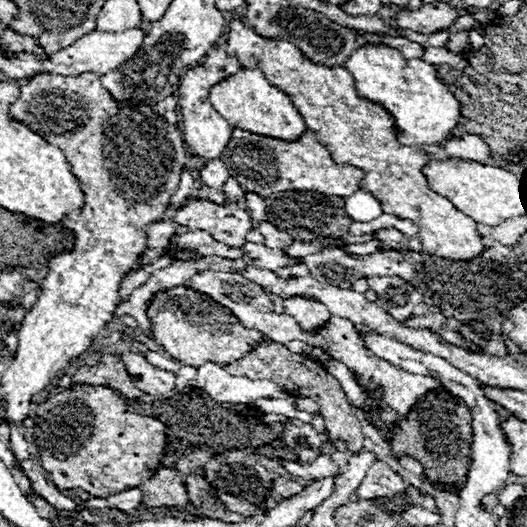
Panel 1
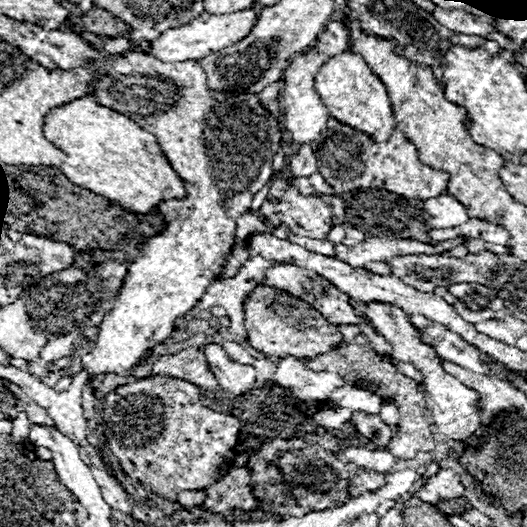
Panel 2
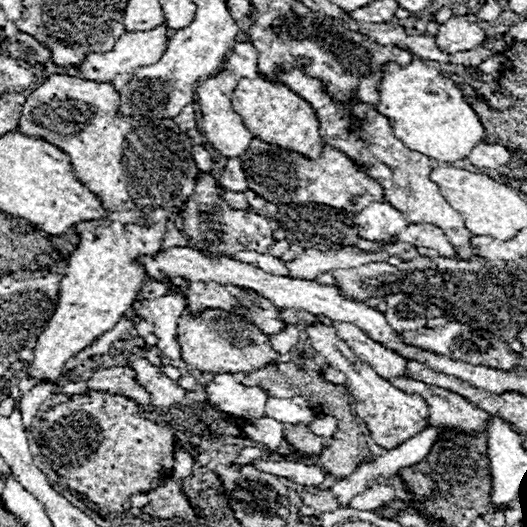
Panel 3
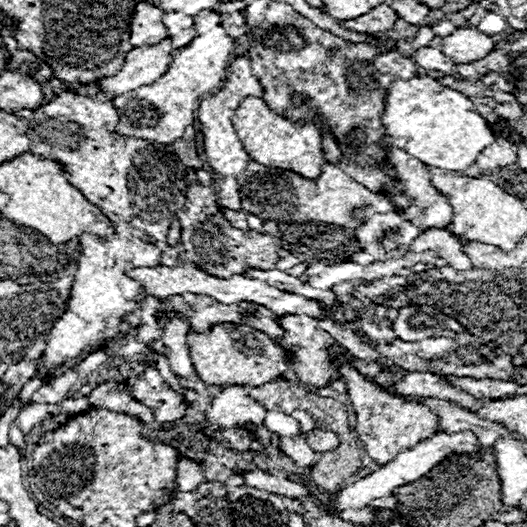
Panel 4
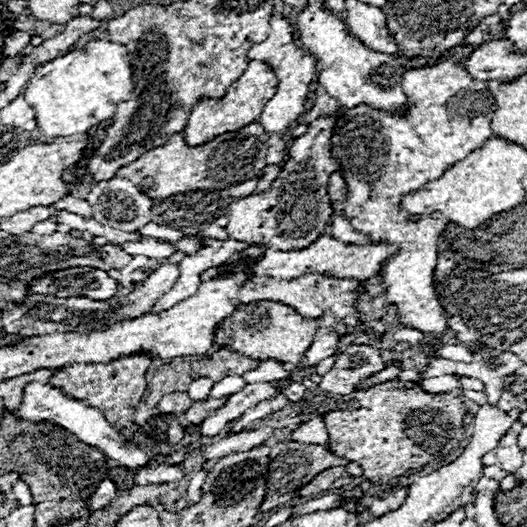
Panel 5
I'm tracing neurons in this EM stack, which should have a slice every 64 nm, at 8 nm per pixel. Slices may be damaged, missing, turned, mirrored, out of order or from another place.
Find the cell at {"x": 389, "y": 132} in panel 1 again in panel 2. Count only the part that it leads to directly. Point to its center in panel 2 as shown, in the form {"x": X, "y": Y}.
{"x": 421, "y": 109}

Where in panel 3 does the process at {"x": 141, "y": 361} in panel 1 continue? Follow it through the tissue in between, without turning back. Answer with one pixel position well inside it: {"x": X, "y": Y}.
{"x": 165, "y": 392}

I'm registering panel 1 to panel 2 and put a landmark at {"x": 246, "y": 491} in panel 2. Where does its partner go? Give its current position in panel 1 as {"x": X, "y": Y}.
{"x": 176, "y": 492}

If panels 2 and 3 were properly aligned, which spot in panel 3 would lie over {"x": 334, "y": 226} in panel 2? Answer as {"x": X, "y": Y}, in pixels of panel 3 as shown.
{"x": 273, "y": 239}

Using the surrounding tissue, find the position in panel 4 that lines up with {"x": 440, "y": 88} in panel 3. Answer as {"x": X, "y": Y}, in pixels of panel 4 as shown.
{"x": 446, "y": 97}

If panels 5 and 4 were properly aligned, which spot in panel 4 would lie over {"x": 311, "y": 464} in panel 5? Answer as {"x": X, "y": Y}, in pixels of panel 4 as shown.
{"x": 188, "y": 509}

